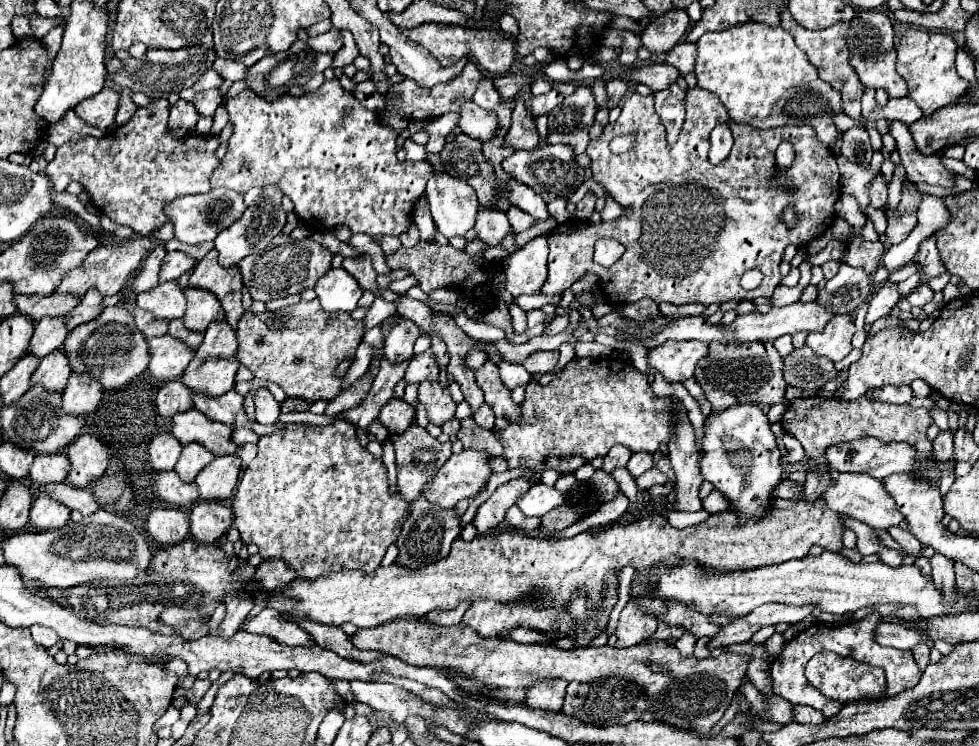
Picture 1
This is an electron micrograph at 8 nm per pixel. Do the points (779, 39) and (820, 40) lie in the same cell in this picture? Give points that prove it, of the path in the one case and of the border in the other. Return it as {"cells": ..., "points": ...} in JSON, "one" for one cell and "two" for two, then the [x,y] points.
{"cells":"two","points":[[781,25],[784,30],[787,30],[792,35],[796,44],[807,54],[808,60],[818,69],[820,78],[828,81],[828,84],[837,92]]}

